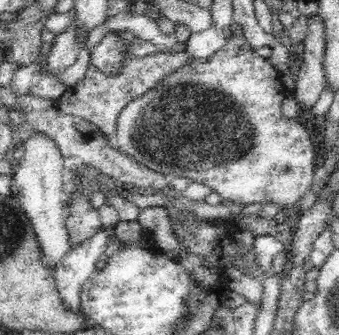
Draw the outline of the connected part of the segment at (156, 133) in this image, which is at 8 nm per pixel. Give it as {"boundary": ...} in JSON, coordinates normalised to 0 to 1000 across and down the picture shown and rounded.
{"boundary":[[[702,87],[690,101],[646,143],[605,176],[572,170],[528,200],[507,206],[466,251],[457,251],[442,269],[422,275],[413,287],[395,290],[348,337],[342,361],[342,421],[330,436],[366,466],[442,504],[442,510],[484,519],[496,528],[558,531],[569,543],[587,543],[614,555],[622,573],[643,573],[661,600],[678,600],[729,615],[735,609],[817,609],[820,627],[853,621],[861,609],[888,600],[897,582],[914,567],[926,543],[926,510],[932,507],[932,436],[920,424],[917,394],[903,388],[891,349],[838,352],[832,346],[832,304],[858,275],[855,251],[835,227],[829,212],[794,188],[791,173],[773,170],[764,155],[749,152],[717,110],[720,101]]]}

